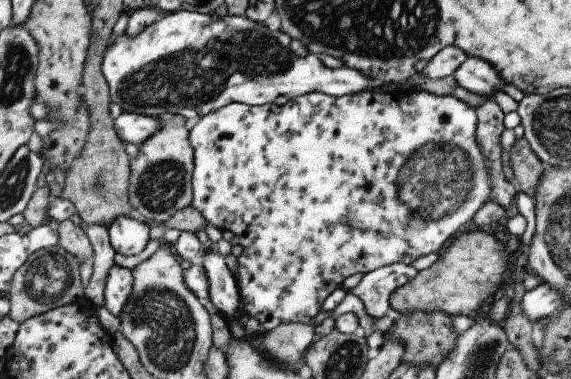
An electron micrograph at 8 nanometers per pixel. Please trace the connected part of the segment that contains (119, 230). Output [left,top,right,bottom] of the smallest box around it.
[108,216,150,255]

